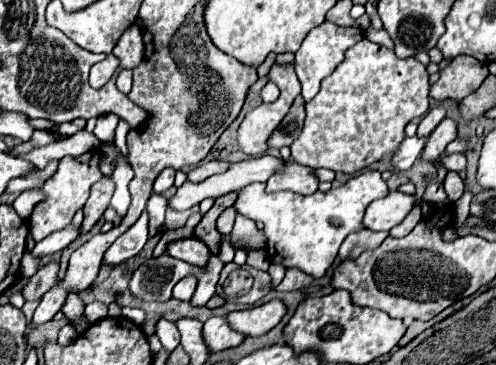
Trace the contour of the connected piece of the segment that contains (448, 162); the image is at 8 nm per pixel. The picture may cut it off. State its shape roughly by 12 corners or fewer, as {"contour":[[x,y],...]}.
{"contour":[[442,154],[438,160],[444,162],[446,170],[462,172],[466,168],[466,156]]}

